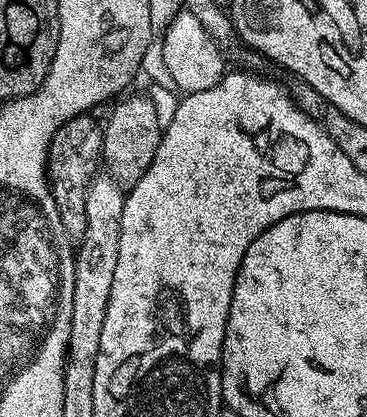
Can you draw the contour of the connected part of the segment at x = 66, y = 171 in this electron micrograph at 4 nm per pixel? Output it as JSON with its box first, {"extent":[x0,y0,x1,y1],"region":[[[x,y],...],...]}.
{"extent":[48,114,104,238],"region":[[[92,114],[75,116],[70,118],[64,125],[56,131],[52,136],[52,141],[48,147],[48,182],[52,185],[52,193],[54,200],[58,206],[58,212],[64,223],[64,229],[68,231],[68,235],[73,238],[83,237],[86,230],[86,198],[84,195],[88,192],[88,187],[91,186],[93,180],[98,175],[98,169],[102,164],[104,154],[104,129],[101,121],[95,120]]]}

